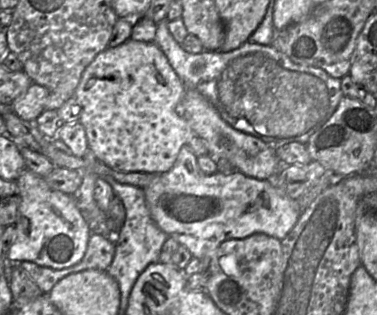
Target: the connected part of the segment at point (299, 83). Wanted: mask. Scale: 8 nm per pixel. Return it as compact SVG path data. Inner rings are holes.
M166 16L157 25L155 43L166 55L185 88L195 89L204 95L231 127L252 135L273 148L293 142L306 144L309 137L329 120L344 97L341 79L330 76L320 68L296 64L271 45L246 41L229 52L205 50L189 53L181 47L189 34L182 18L168 21Z

